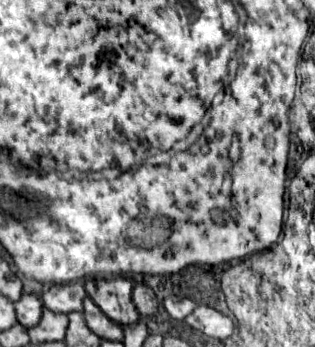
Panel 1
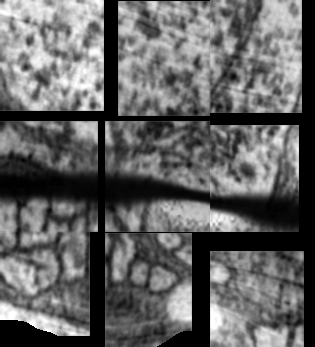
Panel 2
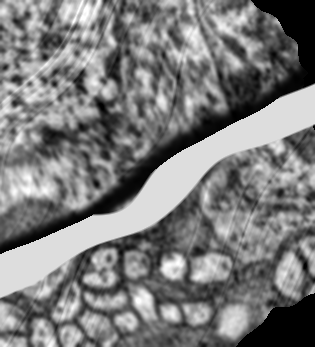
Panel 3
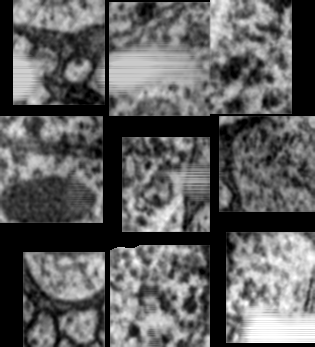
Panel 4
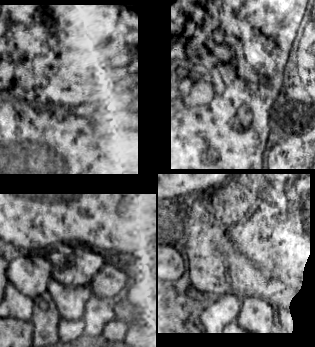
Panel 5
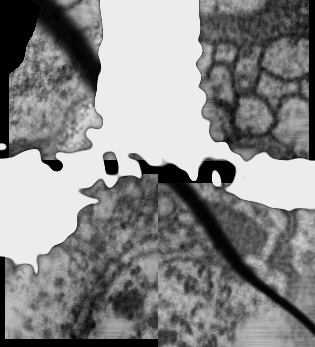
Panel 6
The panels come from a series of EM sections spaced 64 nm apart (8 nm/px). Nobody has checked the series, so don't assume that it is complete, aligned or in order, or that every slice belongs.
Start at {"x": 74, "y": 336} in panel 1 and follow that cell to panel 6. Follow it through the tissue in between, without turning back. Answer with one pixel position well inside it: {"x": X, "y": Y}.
{"x": 244, "y": 74}

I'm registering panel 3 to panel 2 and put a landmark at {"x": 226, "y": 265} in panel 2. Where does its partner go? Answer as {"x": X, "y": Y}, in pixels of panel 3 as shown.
{"x": 221, "y": 252}

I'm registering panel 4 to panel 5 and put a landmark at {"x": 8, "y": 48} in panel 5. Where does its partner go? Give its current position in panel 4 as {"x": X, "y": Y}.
{"x": 216, "y": 94}

